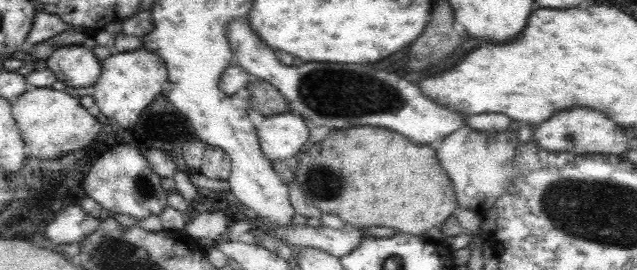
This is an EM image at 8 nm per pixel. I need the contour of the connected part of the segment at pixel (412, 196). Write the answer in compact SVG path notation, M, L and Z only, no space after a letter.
M362 126L352 130L332 130L324 138L324 144L314 144L302 152L297 164L295 183L305 201L326 214L336 214L350 228L366 231L369 227L386 226L396 228L396 232L402 234L420 236L430 228L444 224L458 208L452 179L438 163L436 151L429 145L414 144L387 128Z

